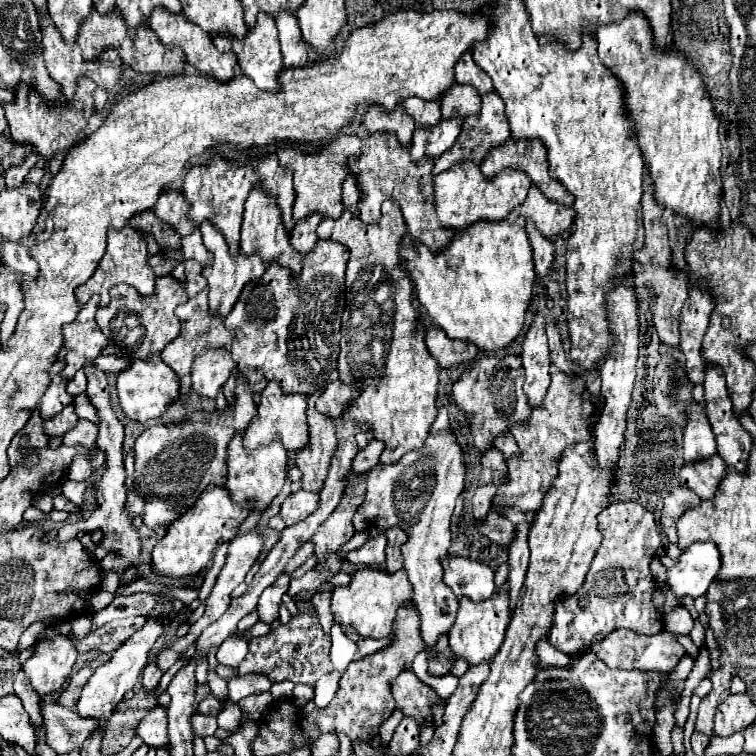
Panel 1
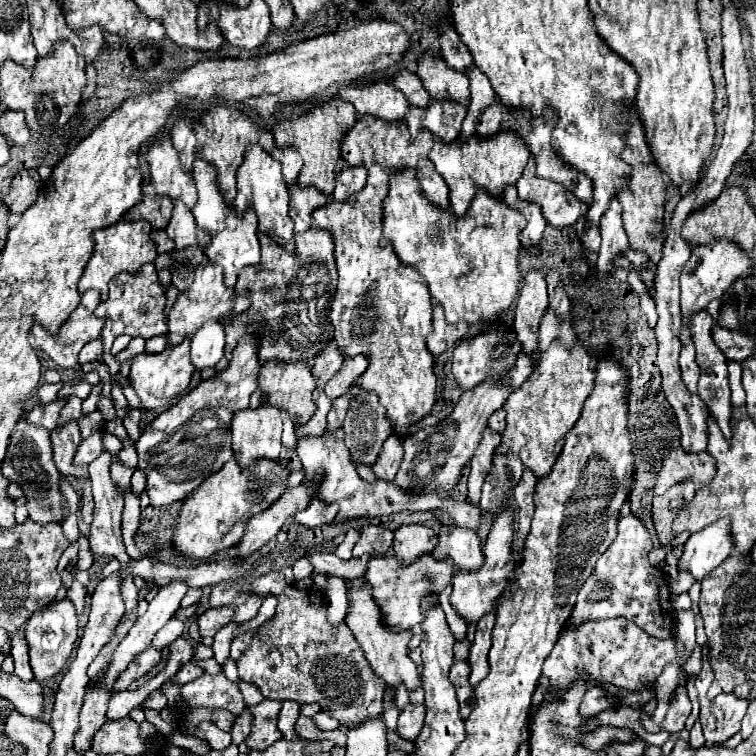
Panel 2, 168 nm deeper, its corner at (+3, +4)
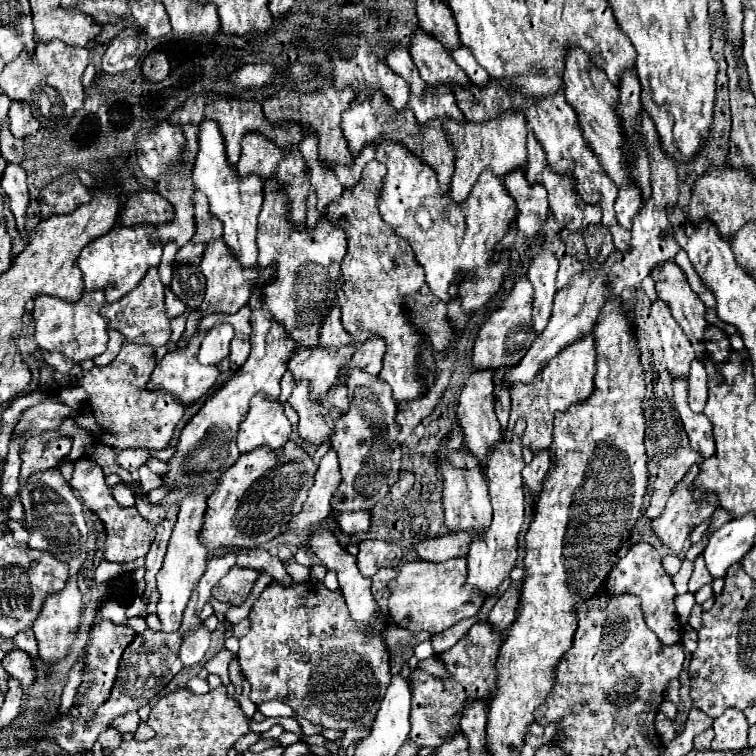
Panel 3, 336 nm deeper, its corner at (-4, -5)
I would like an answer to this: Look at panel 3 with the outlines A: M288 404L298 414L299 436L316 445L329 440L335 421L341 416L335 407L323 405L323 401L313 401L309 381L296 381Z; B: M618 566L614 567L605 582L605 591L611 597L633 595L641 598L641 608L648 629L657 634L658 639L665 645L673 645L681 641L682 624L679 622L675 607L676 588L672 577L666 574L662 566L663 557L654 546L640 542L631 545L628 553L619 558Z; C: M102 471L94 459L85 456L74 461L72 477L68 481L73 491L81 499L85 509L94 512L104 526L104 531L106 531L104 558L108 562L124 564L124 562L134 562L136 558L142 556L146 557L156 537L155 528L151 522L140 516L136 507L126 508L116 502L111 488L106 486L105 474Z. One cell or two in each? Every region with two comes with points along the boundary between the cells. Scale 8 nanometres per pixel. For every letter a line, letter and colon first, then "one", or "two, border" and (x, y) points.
A: one
B: one
C: one

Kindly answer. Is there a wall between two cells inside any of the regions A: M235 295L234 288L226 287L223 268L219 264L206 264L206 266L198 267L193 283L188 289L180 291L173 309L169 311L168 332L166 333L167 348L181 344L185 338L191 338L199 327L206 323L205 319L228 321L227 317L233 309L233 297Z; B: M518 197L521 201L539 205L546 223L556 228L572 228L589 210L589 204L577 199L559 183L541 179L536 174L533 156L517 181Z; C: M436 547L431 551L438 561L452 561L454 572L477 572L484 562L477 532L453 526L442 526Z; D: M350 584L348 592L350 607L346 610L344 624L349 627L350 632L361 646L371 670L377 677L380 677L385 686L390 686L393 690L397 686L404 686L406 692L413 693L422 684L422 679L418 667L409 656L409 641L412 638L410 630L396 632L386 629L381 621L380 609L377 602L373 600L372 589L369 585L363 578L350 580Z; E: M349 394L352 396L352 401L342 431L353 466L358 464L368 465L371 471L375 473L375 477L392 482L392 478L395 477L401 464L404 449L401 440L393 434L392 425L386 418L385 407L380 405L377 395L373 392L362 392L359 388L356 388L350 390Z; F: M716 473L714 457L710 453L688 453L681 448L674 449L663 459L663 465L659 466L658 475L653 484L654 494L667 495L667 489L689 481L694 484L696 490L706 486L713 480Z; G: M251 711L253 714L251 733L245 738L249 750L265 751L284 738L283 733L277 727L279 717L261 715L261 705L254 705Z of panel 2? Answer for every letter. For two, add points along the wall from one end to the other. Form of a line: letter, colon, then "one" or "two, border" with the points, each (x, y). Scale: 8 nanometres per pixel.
A: one
B: one
C: one
D: one
E: two, border (392, 434), (382, 443), (378, 455), (370, 466)
F: one
G: one

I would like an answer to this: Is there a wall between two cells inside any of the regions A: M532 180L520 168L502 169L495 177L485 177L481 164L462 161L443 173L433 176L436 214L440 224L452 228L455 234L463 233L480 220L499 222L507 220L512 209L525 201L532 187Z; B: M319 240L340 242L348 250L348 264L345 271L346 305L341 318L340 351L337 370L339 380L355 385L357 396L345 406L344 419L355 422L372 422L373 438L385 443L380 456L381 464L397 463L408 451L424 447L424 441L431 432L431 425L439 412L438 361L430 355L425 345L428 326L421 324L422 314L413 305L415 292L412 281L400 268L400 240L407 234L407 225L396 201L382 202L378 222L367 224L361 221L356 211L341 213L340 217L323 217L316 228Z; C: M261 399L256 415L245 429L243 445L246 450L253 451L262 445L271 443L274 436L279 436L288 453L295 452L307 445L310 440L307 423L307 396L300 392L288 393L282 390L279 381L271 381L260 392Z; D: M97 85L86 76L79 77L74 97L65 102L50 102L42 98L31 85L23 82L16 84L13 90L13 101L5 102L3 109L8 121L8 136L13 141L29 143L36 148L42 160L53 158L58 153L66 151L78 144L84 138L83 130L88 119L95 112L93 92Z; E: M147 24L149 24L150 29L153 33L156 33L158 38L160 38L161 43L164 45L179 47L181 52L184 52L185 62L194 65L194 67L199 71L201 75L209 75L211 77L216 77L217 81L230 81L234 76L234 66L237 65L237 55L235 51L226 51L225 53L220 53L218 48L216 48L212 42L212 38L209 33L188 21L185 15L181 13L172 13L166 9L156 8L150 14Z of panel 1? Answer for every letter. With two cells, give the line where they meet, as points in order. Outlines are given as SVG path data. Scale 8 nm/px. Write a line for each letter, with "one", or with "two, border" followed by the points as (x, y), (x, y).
A: one
B: one
C: one
D: one
E: one

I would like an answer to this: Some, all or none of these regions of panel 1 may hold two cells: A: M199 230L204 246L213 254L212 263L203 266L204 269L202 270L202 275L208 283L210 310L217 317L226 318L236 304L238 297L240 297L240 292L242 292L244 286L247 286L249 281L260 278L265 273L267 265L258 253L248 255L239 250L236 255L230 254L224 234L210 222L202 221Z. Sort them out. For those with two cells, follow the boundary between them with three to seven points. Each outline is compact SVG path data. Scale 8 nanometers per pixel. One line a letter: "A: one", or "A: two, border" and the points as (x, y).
A: one

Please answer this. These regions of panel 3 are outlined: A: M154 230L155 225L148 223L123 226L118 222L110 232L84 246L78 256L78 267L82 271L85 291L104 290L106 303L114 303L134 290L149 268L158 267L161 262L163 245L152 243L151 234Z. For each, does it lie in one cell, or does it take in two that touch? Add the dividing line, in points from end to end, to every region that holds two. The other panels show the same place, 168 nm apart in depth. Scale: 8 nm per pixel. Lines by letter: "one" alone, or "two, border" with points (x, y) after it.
A: one

